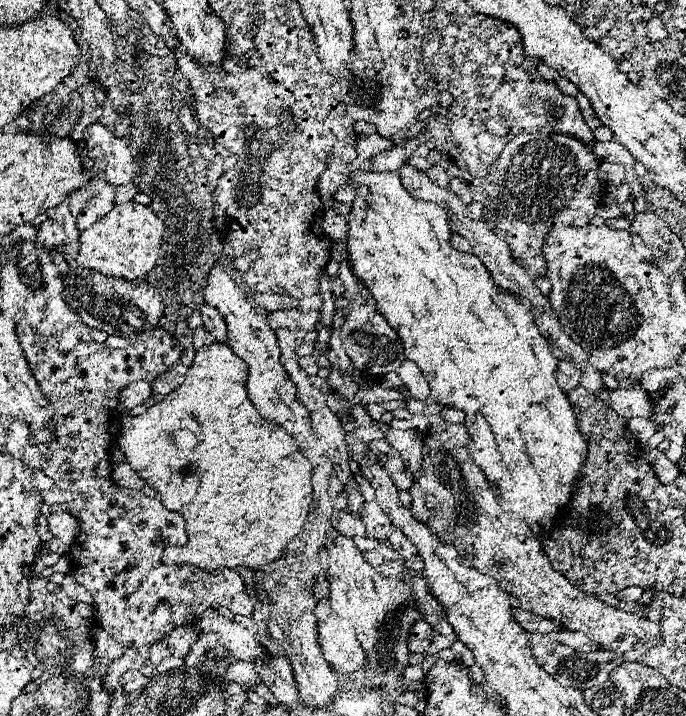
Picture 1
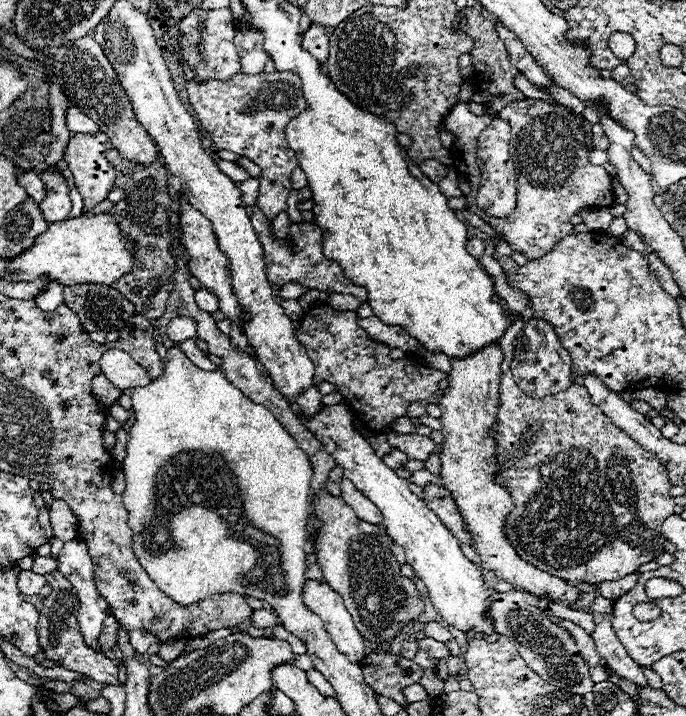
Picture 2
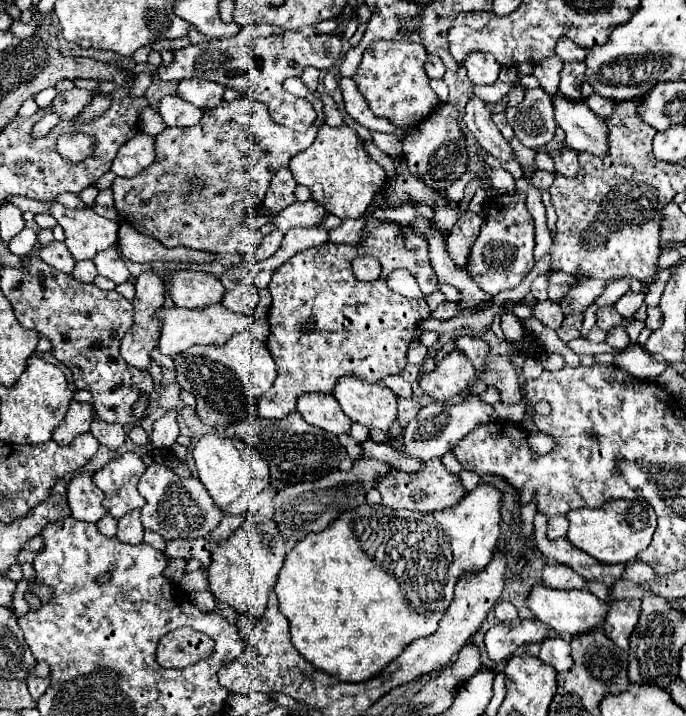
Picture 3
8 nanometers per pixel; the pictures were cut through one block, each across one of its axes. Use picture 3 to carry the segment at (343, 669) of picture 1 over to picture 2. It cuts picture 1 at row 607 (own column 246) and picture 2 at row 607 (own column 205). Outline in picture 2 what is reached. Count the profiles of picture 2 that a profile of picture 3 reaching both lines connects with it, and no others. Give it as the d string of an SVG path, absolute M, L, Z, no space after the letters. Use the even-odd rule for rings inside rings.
M306 580L304 582L304 604L324 618L324 626L336 648L350 660L350 662L362 662L366 656L364 638L356 630L352 616L344 608L344 602L336 590L328 582L318 580Z

